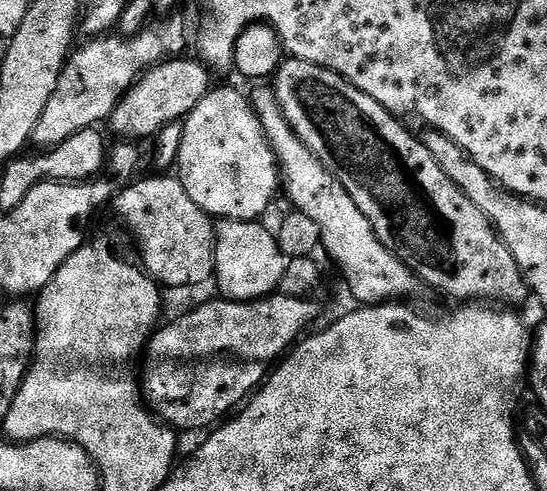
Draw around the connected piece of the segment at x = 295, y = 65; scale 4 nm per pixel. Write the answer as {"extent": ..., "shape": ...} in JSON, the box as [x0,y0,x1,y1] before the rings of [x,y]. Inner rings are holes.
{"extent":[272,57,528,304],"shape":[[[287,57],[272,75],[272,89],[288,124],[331,172],[368,218],[376,236],[423,283],[443,290],[458,300],[485,300],[490,304],[514,304],[528,298],[524,272],[516,264],[512,252],[487,220],[484,212],[444,176],[444,168],[432,160],[425,141],[409,134],[399,119],[390,114],[372,96],[360,92],[348,80],[308,60]]]}

